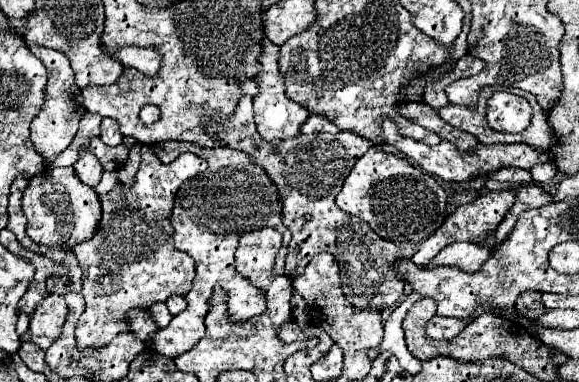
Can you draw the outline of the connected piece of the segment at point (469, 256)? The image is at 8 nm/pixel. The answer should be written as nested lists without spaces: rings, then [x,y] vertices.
[[[455,243],[449,245],[447,249],[443,249],[427,267],[439,267],[439,265],[447,265],[447,267],[459,267],[463,271],[479,271],[483,267],[483,263],[487,261],[487,257],[491,257],[491,249],[487,251],[487,247],[479,247],[475,243]]]

